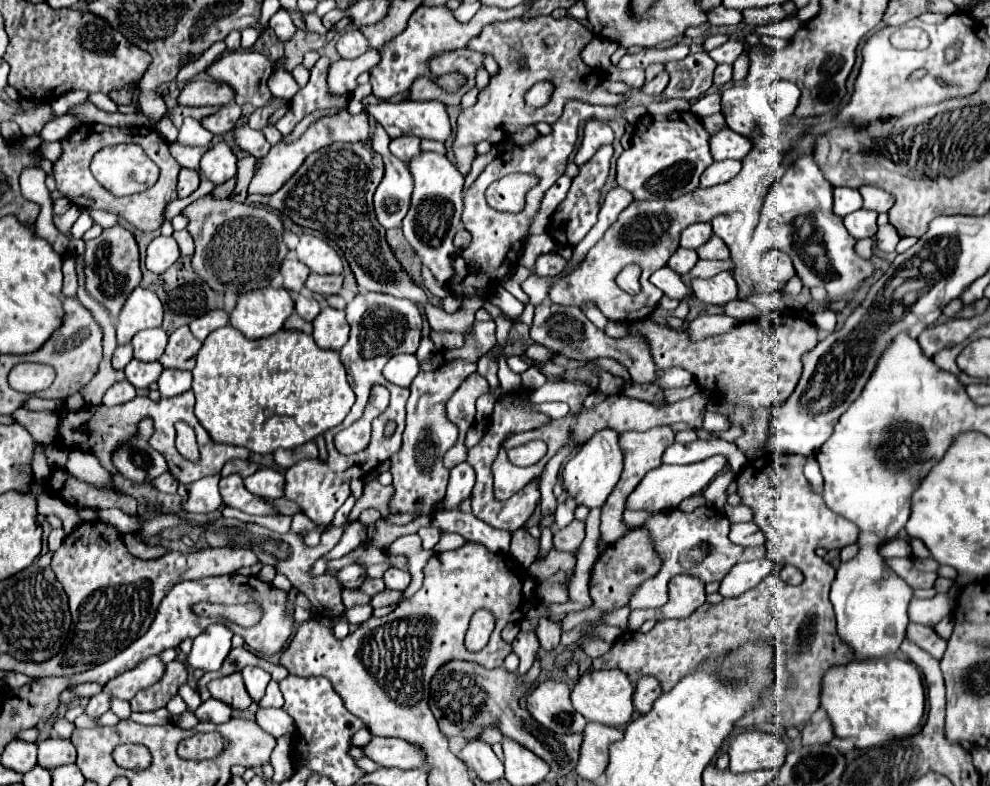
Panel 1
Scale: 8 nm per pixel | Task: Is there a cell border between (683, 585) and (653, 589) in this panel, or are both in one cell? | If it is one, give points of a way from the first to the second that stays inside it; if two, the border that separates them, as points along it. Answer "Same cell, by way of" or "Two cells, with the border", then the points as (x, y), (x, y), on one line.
Two cells, with the border (631, 611), (656, 609), (663, 606), (668, 601), (669, 583), (674, 576), (680, 574), (692, 575), (705, 585)

